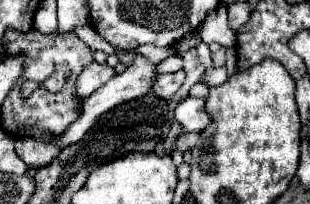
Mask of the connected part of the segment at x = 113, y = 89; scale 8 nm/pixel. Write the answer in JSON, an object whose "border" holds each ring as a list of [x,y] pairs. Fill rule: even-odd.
{"border":[[[136,57],[136,59],[134,59],[134,63],[132,63],[132,65],[128,65],[124,73],[114,75],[114,77],[104,85],[104,87],[96,89],[96,93],[92,93],[90,97],[82,99],[80,113],[78,113],[76,121],[74,121],[74,123],[64,131],[64,133],[56,135],[52,141],[54,141],[54,143],[58,143],[60,147],[74,145],[74,143],[76,143],[76,141],[80,141],[80,139],[84,137],[84,133],[86,133],[86,131],[96,123],[96,119],[98,119],[100,115],[104,115],[108,109],[114,109],[116,105],[122,105],[122,103],[126,103],[126,101],[132,101],[132,99],[138,99],[138,97],[146,95],[146,93],[148,93],[148,89],[150,89],[150,85],[152,85],[152,79],[156,77],[154,67],[156,67],[156,65],[154,65],[154,63],[150,63],[146,57]]]}

